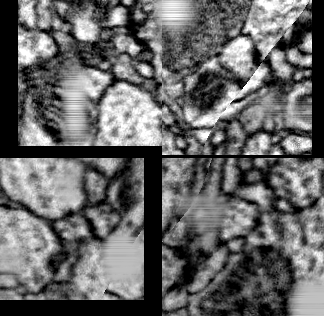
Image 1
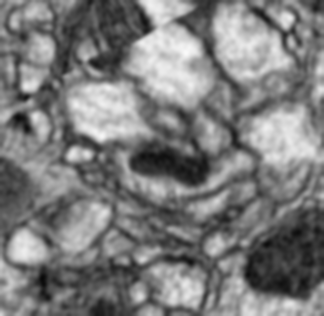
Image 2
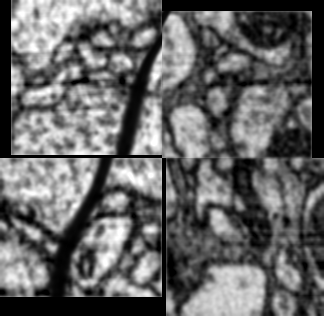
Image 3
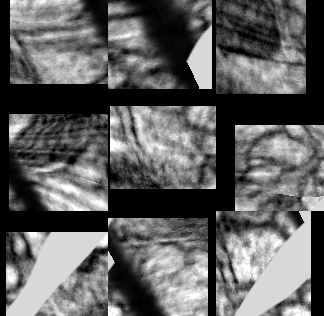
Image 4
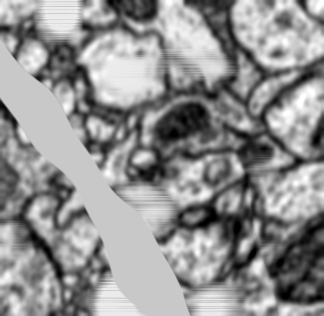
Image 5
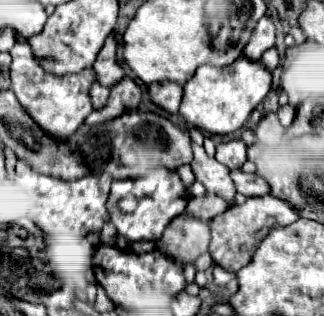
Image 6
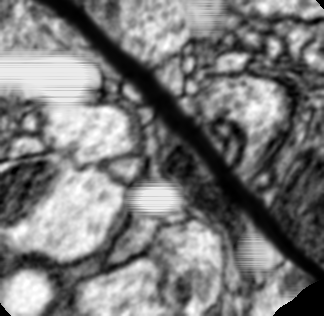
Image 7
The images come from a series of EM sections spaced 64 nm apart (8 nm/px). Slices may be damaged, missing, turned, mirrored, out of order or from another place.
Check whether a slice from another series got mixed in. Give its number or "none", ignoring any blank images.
3

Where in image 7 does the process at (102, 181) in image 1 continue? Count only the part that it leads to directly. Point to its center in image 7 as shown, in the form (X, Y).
(126, 167)

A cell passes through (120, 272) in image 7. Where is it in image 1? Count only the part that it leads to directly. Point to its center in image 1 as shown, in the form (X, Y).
(14, 240)

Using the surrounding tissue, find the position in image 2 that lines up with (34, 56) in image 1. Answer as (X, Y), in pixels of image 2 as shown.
(78, 6)

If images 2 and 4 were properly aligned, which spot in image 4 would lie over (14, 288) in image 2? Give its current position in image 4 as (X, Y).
(185, 292)

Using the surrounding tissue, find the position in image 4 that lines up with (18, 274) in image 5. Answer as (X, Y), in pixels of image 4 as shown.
(168, 296)

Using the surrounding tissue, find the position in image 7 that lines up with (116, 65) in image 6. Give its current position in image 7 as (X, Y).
(138, 227)

